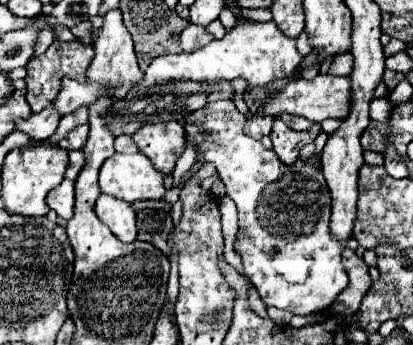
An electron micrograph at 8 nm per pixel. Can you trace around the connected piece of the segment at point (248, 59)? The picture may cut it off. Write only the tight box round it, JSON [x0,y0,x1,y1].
[134,21,304,89]

